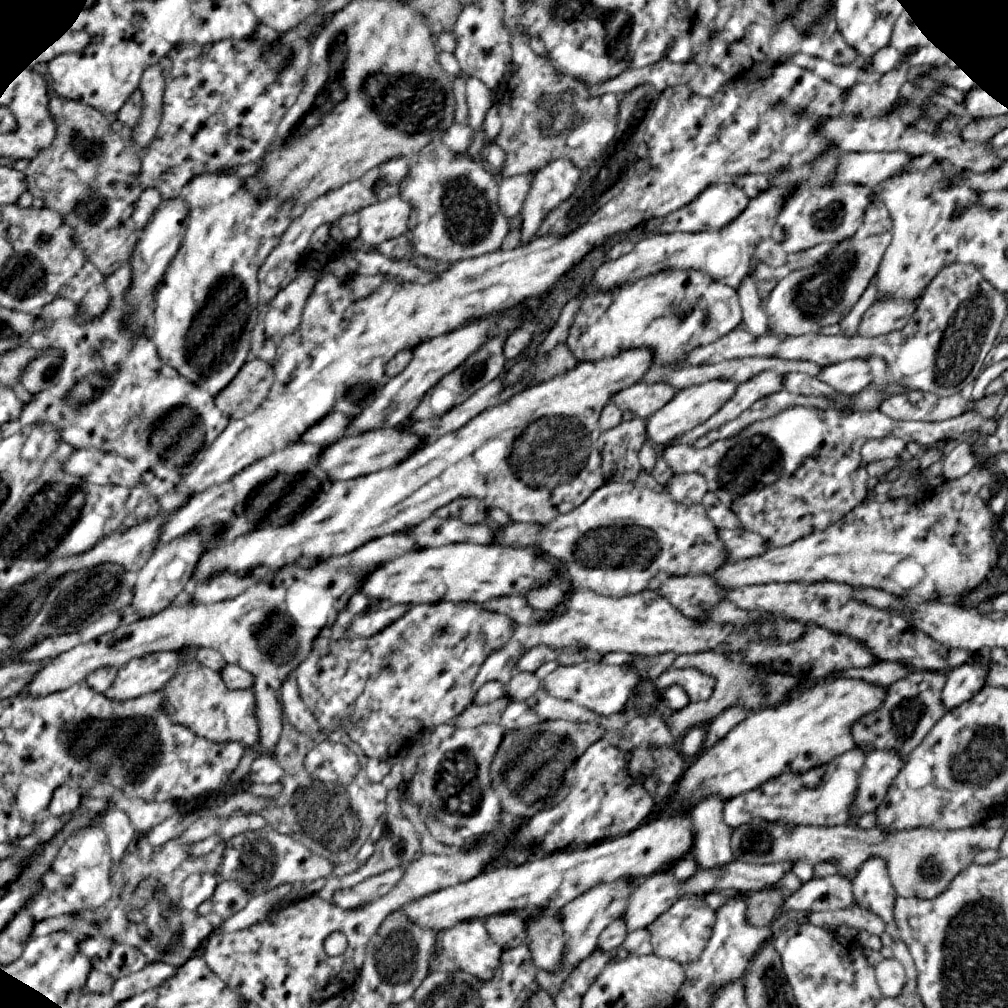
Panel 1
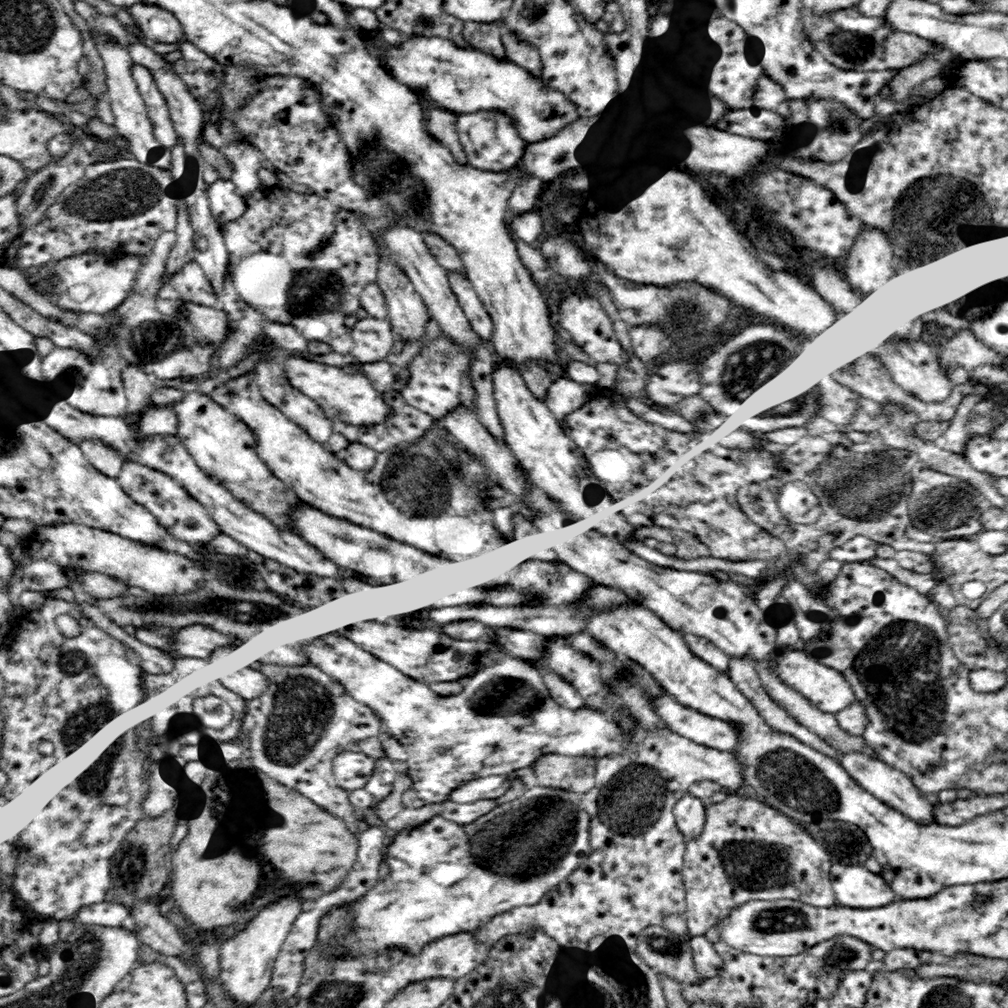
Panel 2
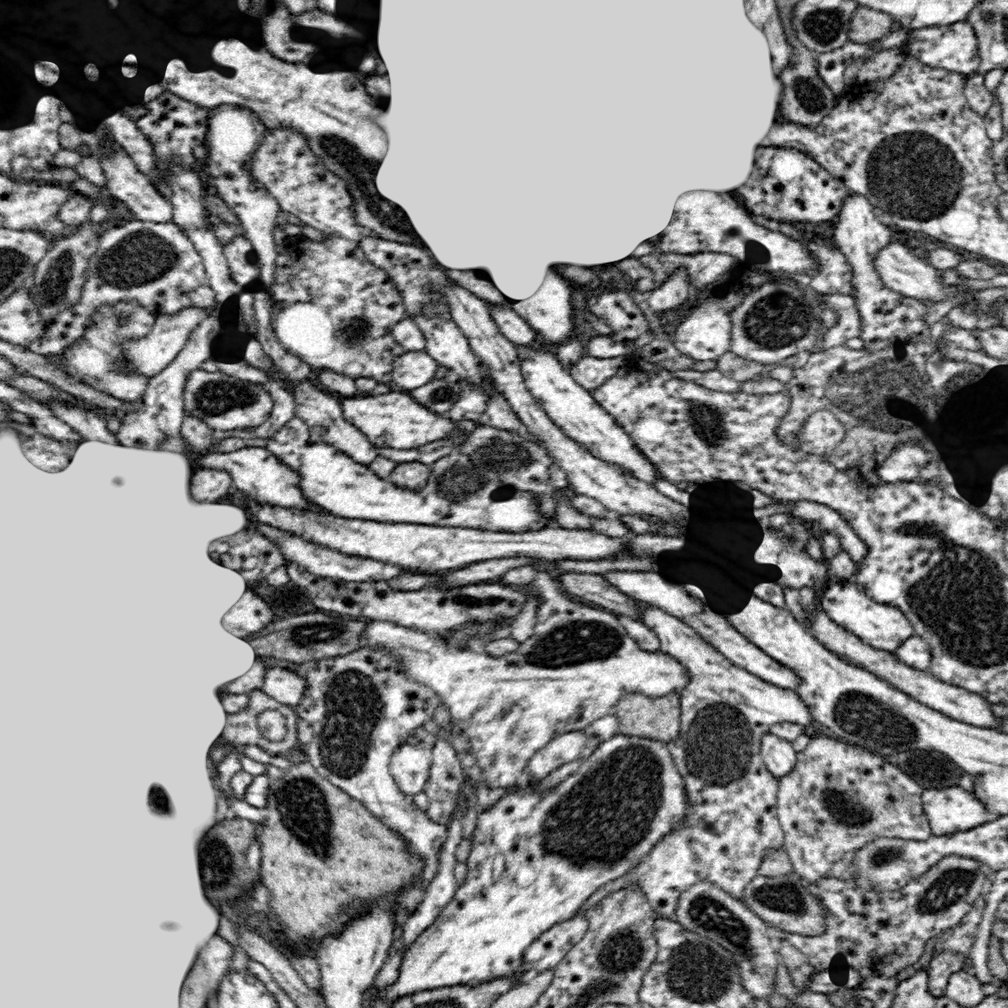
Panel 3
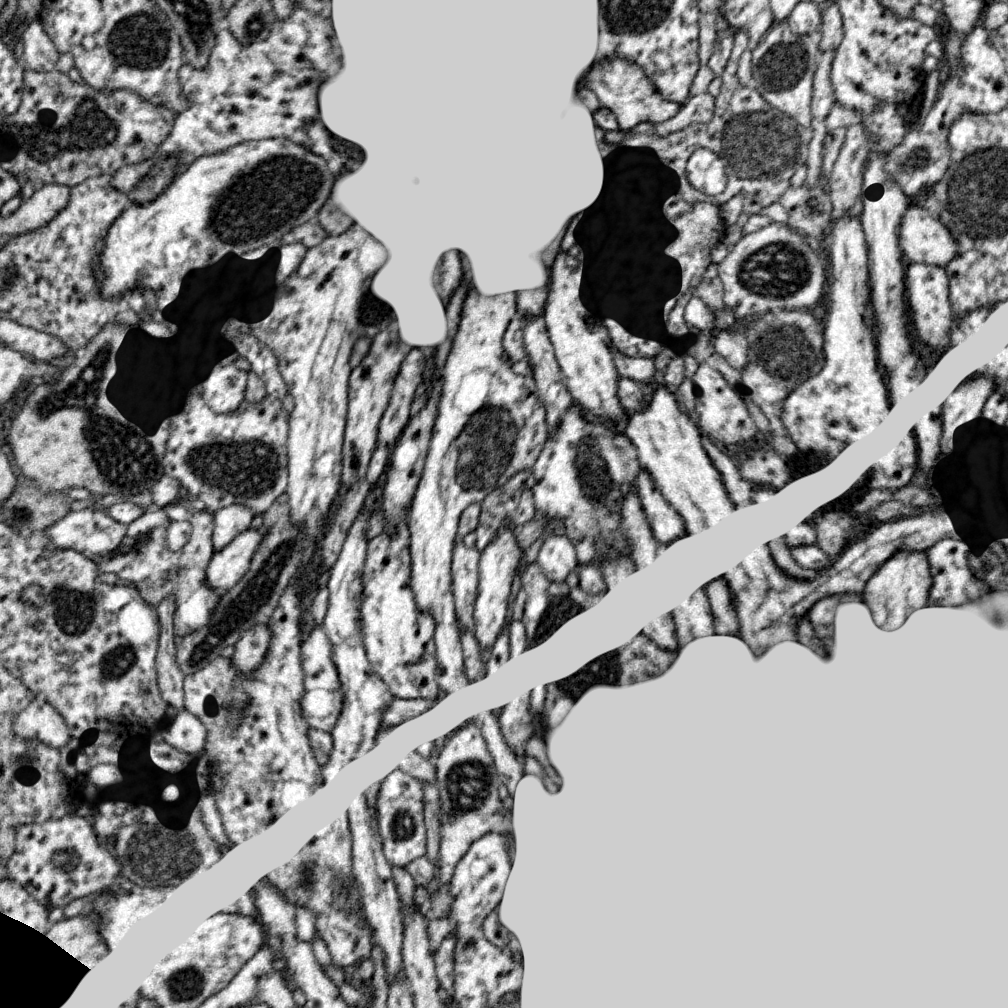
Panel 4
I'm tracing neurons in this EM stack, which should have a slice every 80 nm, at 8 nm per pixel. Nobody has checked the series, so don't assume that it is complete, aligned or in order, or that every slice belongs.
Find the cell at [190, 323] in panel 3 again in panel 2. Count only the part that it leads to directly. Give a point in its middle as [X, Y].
[83, 283]

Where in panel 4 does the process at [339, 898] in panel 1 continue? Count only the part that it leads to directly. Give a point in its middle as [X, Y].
[845, 194]

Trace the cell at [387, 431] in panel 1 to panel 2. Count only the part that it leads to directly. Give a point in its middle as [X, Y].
[633, 874]

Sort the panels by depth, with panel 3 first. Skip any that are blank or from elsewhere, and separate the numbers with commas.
3, 2, 4, 1

